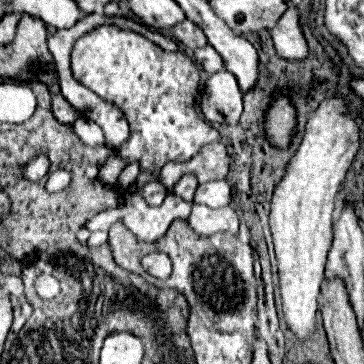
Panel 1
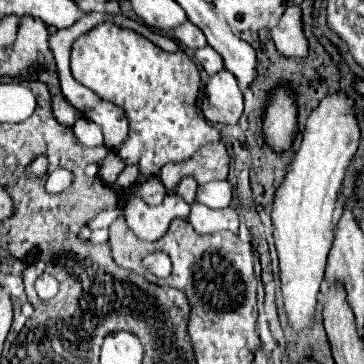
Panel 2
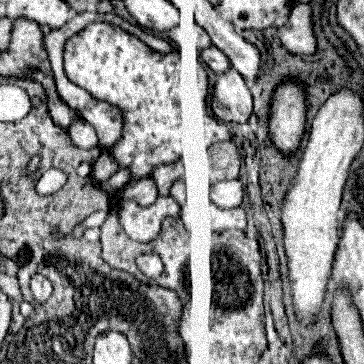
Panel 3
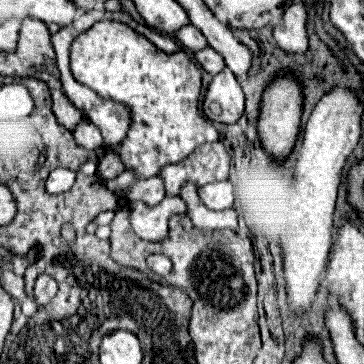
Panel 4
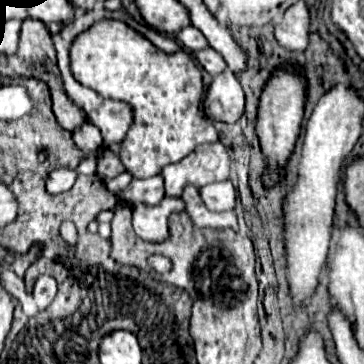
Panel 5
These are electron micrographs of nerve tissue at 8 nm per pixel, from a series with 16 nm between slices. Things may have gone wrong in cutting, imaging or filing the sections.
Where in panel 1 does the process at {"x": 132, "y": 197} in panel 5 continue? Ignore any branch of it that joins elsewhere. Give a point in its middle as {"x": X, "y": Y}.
{"x": 154, "y": 194}

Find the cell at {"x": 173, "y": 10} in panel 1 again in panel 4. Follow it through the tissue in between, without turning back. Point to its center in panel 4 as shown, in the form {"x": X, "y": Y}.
{"x": 156, "y": 7}

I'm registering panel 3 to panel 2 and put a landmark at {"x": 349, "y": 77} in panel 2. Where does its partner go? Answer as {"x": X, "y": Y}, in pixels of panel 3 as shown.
{"x": 356, "y": 76}

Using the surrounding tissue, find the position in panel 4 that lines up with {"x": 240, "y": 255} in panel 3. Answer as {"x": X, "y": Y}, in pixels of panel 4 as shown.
{"x": 233, "y": 256}

